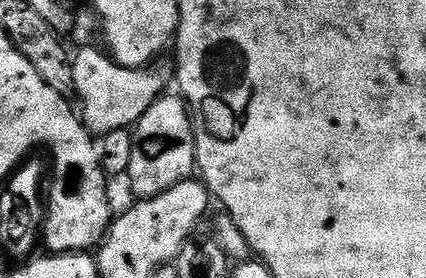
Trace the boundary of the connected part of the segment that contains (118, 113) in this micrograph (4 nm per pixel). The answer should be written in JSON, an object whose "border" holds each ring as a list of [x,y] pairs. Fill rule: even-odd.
{"border":[[[94,45],[81,48],[79,55],[73,56],[74,95],[82,102],[80,118],[91,135],[103,137],[113,130],[133,128],[138,119],[148,110],[159,95],[167,90],[166,82],[172,75],[166,71],[142,71],[138,65],[115,63],[109,54],[100,52]]]}

